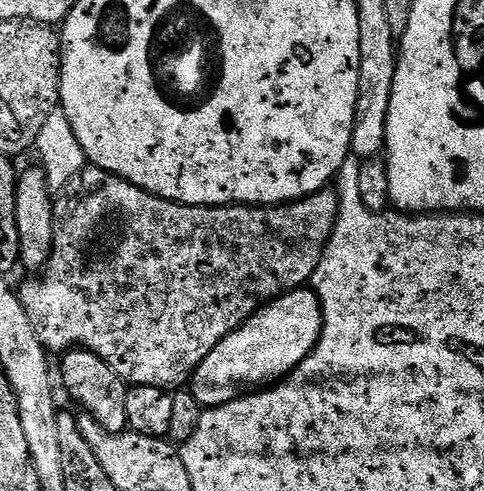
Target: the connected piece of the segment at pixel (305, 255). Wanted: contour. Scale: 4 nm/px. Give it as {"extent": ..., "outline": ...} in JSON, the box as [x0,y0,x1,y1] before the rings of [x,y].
{"extent":[19,175,338,391],"outline":[[[96,175],[74,180],[71,185],[73,194],[65,202],[58,204],[53,218],[53,246],[49,252],[49,260],[43,266],[38,281],[29,281],[19,289],[21,306],[27,311],[27,319],[31,319],[31,327],[46,350],[57,355],[64,354],[78,347],[99,355],[130,386],[150,385],[170,391],[190,380],[193,372],[211,355],[211,351],[229,333],[234,333],[248,317],[258,309],[268,306],[276,297],[297,289],[300,285],[308,286],[313,280],[313,273],[319,267],[319,259],[323,259],[323,251],[329,240],[337,218],[338,194],[326,187],[318,193],[311,194],[288,205],[181,205],[178,201],[168,201],[162,197],[151,195],[139,187],[135,187],[122,177],[112,175]]]}

